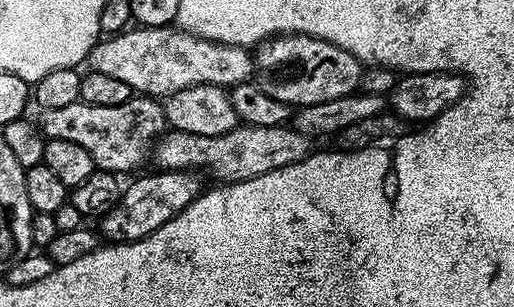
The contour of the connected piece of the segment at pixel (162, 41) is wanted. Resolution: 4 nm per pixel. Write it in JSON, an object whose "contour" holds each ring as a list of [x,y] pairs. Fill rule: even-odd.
{"contour":[[[133,26],[119,35],[104,37],[93,47],[86,60],[87,66],[98,73],[107,73],[110,77],[130,85],[133,93],[144,97],[167,97],[178,93],[178,89],[186,89],[194,85],[214,85],[231,89],[240,83],[247,83],[254,75],[254,55],[249,48],[235,47],[225,43],[215,43],[209,39],[200,39],[189,31],[181,31],[179,27],[142,27]]]}

